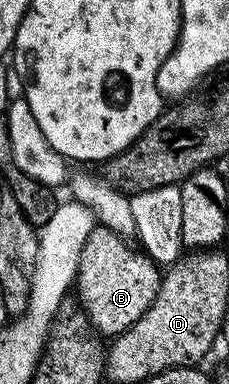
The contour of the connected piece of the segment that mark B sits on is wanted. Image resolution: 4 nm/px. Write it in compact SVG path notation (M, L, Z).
M97 225L86 237L86 245L82 245L74 295L94 329L104 337L117 337L130 329L150 309L158 293L161 268L143 250L128 243L125 236Z

